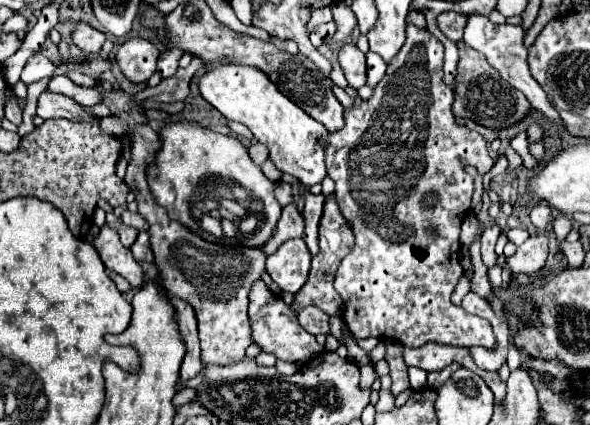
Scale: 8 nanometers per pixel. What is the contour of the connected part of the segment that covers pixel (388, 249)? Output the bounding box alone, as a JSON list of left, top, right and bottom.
[325,23,495,347]

